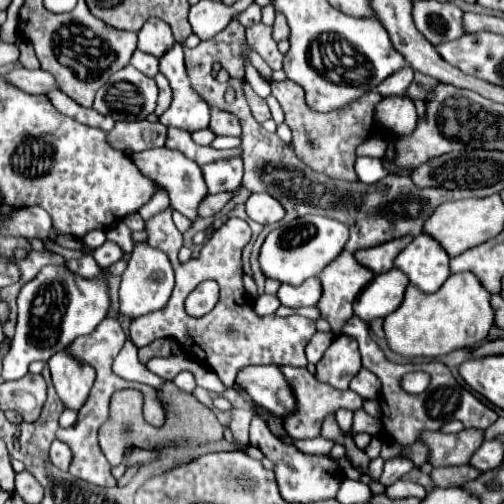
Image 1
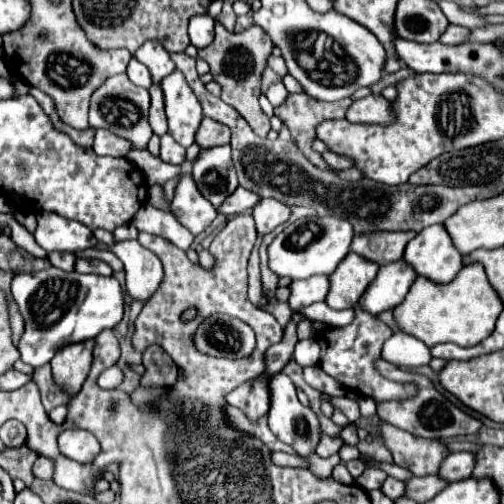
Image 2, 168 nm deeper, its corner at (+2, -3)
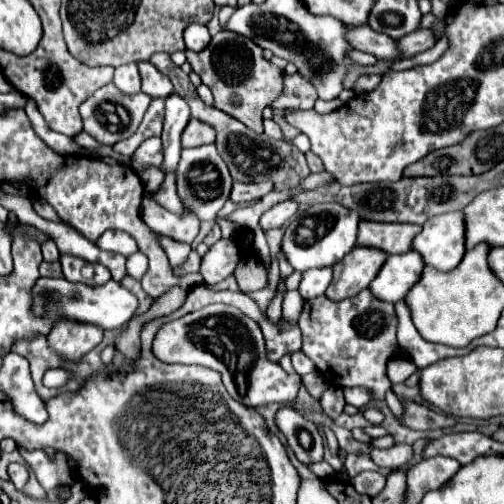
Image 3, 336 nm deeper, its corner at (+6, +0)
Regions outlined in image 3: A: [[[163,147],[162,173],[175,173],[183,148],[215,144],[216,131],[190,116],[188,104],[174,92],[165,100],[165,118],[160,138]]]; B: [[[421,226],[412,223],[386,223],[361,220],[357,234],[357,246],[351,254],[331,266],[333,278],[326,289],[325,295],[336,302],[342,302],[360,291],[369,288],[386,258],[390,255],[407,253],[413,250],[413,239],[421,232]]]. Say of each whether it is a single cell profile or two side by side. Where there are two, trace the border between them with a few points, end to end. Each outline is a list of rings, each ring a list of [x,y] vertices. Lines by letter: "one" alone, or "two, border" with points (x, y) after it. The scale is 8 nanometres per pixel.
A: two, border (190, 117), (181, 131), (180, 144), (182, 148)
B: two, border (357, 246), (373, 246), (389, 255)

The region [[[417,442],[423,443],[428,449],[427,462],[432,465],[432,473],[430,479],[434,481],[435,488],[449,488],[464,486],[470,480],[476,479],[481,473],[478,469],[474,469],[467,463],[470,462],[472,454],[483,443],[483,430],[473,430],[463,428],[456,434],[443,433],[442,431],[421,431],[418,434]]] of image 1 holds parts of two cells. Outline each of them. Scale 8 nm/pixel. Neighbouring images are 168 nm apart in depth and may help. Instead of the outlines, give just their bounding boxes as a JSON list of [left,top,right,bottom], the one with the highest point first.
[[417,428,483,468],[430,465,481,488]]

